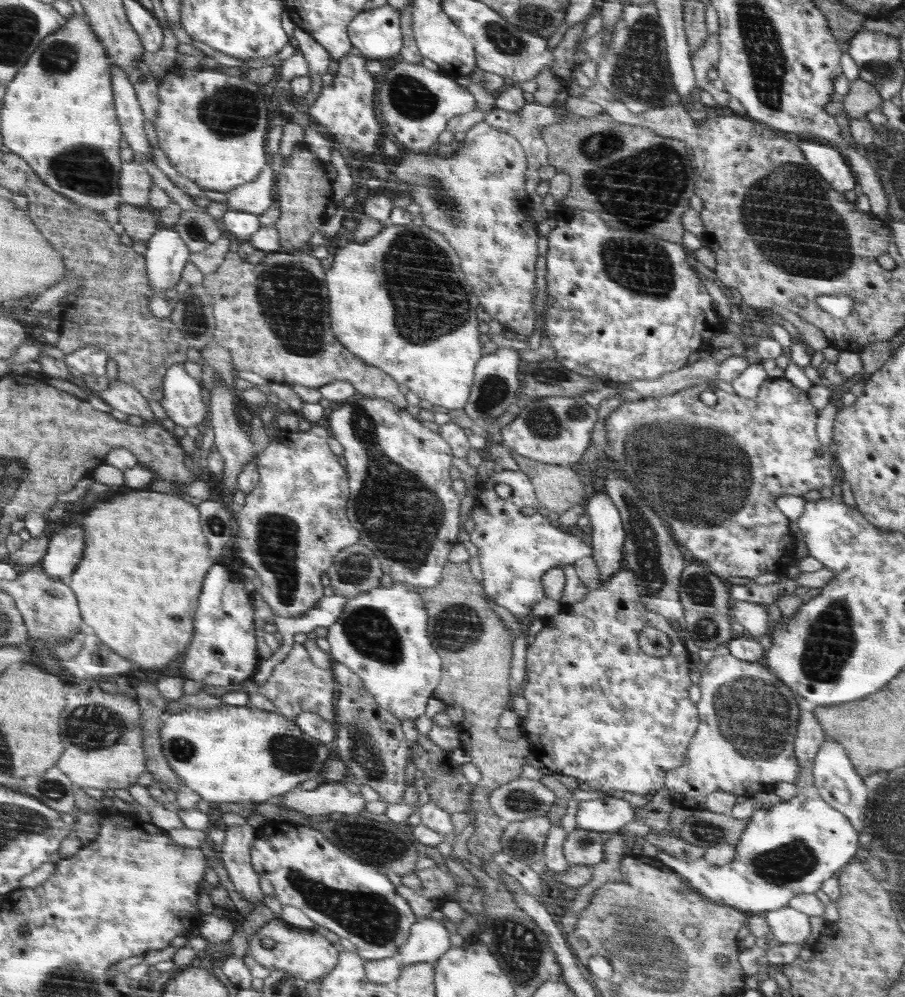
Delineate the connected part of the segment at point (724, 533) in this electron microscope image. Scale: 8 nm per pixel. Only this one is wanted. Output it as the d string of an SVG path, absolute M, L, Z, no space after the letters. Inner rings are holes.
M784 377L771 379L768 378L761 386L756 399L748 399L736 394L724 392L722 389L716 388L713 384L705 383L704 385L697 384L692 388L687 388L677 392L674 395L666 397L644 397L638 402L625 402L614 410L605 420L606 426L606 448L605 456L612 462L612 465L620 472L624 472L624 478L634 485L642 494L644 492L644 500L648 500L648 504L652 504L652 508L656 508L656 512L660 512L661 519L668 521L671 528L672 536L675 536L676 542L680 542L695 560L701 563L706 563L708 568L716 575L723 576L725 579L734 578L756 578L760 574L773 572L777 574L784 573L784 570L790 568L790 564L794 562L794 552L797 546L792 546L794 540L790 536L788 530L788 519L780 509L776 506L776 499L781 496L792 495L802 496L810 490L820 490L822 486L828 488L842 485L843 480L836 480L830 472L830 465L835 460L833 449L822 446L816 438L816 408L811 404L810 393L794 386L789 380ZM708 390L714 392L718 397L718 403L714 406L706 406L700 400L702 391ZM819 450L822 455L814 454L814 451Z

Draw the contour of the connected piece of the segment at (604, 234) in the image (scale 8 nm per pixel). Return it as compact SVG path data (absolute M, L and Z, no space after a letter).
M559 208L556 211L555 219L558 224L547 236L548 251L547 255L547 274L546 286L548 297L546 298L546 334L550 338L552 346L556 352L555 360L568 370L578 374L604 379L608 382L622 383L631 380L658 379L659 376L678 371L688 362L688 356L706 344L712 336L718 336L722 330L720 316L714 312L712 298L704 290L700 278L692 272L692 268L686 262L686 250L675 242L662 240L662 237L650 234L636 234L636 232L618 232L605 221L602 222L596 214L588 211L576 211L566 208Z

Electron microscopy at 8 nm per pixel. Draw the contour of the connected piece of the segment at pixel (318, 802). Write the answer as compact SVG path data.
M334 756L325 768L324 779L314 790L292 790L287 792L281 800L285 810L297 810L311 818L320 819L332 814L341 812L343 814L360 813L366 806L364 797L360 794L353 794L345 785L339 781L346 772L344 761Z

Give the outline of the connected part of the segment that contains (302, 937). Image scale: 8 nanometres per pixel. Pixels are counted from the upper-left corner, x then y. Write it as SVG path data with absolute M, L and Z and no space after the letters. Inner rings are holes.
M281 919L268 922L252 936L252 940L248 942L246 955L254 958L264 967L285 970L294 976L303 978L305 981L322 980L334 970L336 963L339 962L338 950L316 930L300 928ZM264 939L271 939L275 942L271 950L262 948L261 941Z

